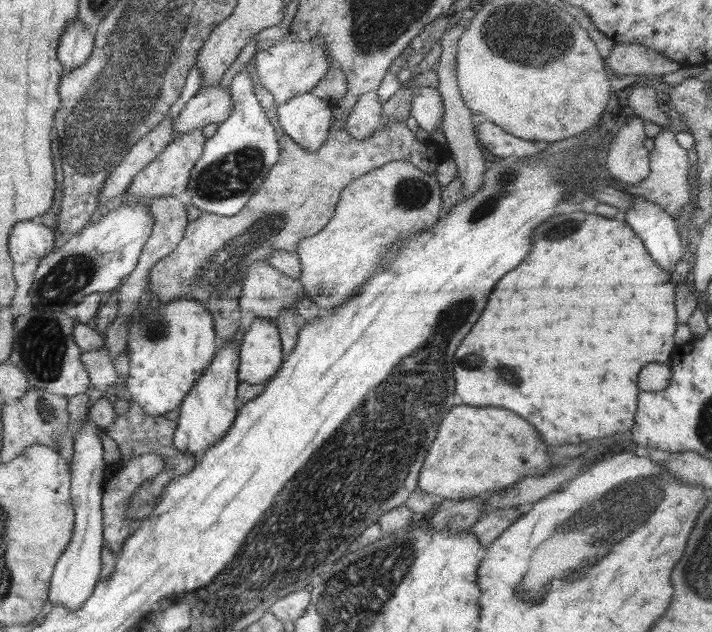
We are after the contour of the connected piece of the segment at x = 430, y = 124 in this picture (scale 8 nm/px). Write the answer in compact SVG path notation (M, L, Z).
M419 87L410 102L412 118L418 122L422 130L434 134L437 128L441 128L444 109L441 94L438 89L431 87Z

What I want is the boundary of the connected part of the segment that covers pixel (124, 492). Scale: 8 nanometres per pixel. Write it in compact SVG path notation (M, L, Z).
M142 453L131 456L124 464L120 461L110 478L103 483L103 539L104 545L118 556L119 550L123 547L124 541L131 535L138 526L138 521L126 518L126 509L129 507L131 496L139 490L143 482L147 482L163 471L164 463L161 456L156 453Z

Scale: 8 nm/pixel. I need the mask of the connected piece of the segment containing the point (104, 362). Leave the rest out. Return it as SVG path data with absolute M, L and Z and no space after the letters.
M105 344L98 350L82 351L81 361L88 371L89 382L95 395L106 394L111 388L118 390L118 376Z

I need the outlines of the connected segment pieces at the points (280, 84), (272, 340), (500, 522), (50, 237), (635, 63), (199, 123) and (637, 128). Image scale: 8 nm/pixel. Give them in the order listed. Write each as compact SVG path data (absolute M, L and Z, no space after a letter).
M316 34L312 41L288 42L285 40L256 52L256 74L260 79L260 84L274 96L275 106L288 102L288 99L294 96L310 92L314 85L326 74L333 62L325 53L323 45L324 39Z
M255 318L239 346L238 379L266 385L284 361L279 330L275 324Z
M519 508L498 509L484 514L469 529L465 529L465 532L475 536L479 544L486 548L520 516Z
M39 220L17 222L8 237L9 255L13 263L23 264L36 256L45 257L56 250L60 239L54 230Z
M614 43L613 48L609 53L609 56L605 58L606 68L611 68L612 72L616 74L633 74L639 75L660 75L663 76L669 72L676 72L680 70L682 64L664 56L658 50L648 48L641 44L630 43Z
M220 82L200 88L173 120L174 137L188 134L207 124L224 122L232 109L233 100L229 88L220 87Z
M636 115L630 116L626 124L620 127L618 133L612 140L608 150L607 166L612 174L612 183L626 188L642 182L649 175L649 151L644 145L646 133L644 133L645 122Z

